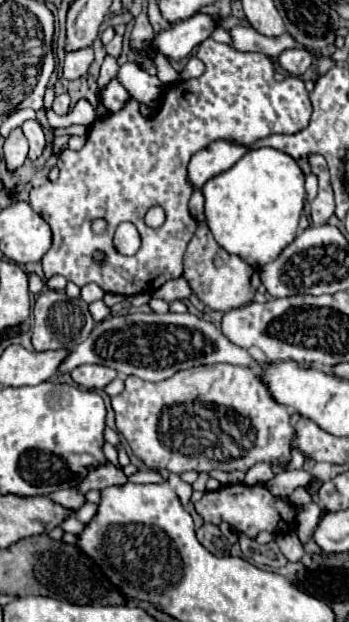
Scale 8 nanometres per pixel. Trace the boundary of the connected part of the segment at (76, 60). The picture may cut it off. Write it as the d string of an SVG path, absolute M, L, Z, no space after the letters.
M85 47L85 49L79 49L79 51L67 53L65 63L63 63L63 77L65 79L83 77L91 63L93 63L93 47Z

